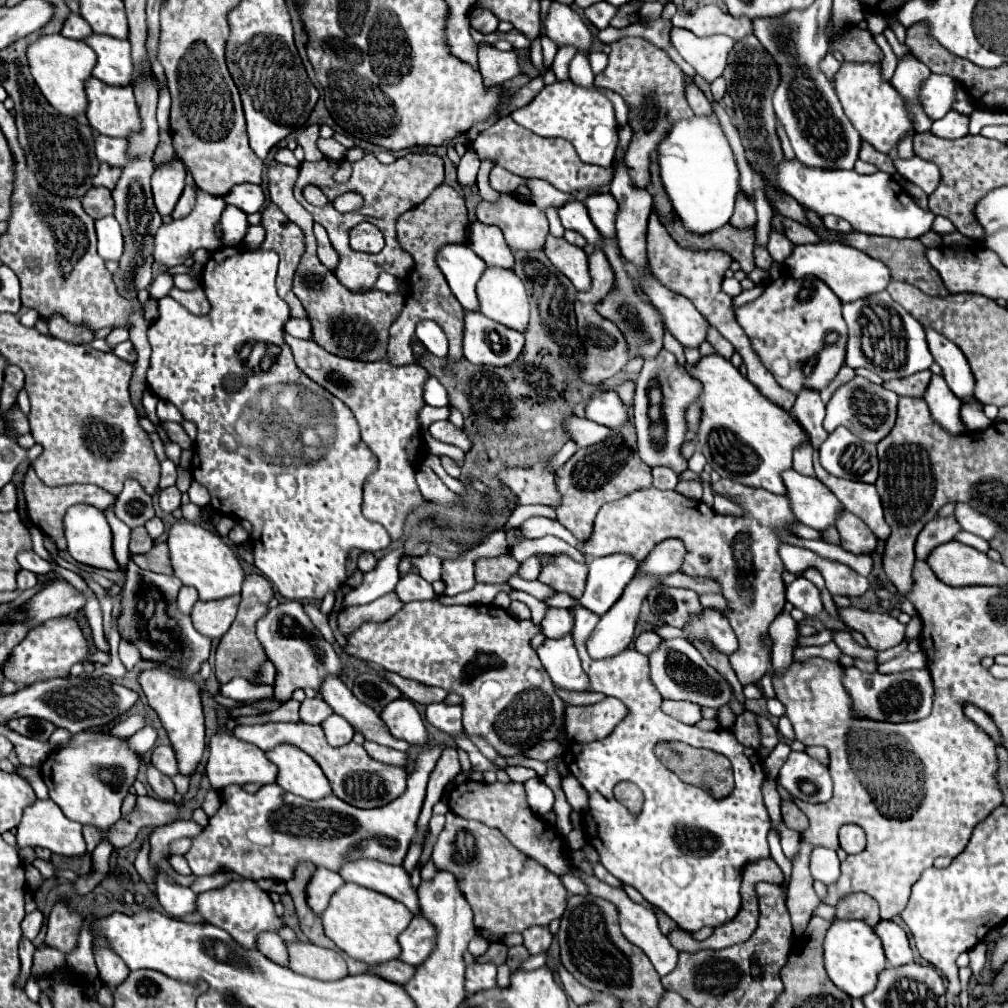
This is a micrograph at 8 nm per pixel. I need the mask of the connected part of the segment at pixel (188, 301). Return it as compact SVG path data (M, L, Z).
M174 287L170 291L170 297L176 299L180 305L184 305L194 315L206 315L210 311L210 303L208 303L206 293L204 293L202 287L192 289L192 291L182 291L182 289Z

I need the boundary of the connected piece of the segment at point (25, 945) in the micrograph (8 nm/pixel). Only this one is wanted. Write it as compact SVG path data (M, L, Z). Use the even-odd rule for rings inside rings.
M22 937L22 939L20 939L20 961L22 961L22 975L20 975L20 981L18 981L18 985L20 985L20 987L24 987L26 977L30 975L30 967L32 967L32 955L34 955L34 951L36 951L34 943L32 943L30 939Z

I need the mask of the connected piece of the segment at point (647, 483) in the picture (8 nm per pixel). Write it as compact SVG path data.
M632 425L618 429L618 435L608 437L604 443L592 445L592 449L578 449L558 471L556 471L558 493L562 505L558 505L558 521L578 537L586 541L590 529L594 529L594 517L606 501L614 501L634 493L638 489L652 487L652 469L644 465L636 453L636 433Z

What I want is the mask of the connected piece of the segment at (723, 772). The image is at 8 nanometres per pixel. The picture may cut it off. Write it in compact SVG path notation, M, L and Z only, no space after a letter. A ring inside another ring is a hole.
M682 743L656 745L654 753L664 765L674 769L680 779L684 779L686 783L708 787L710 793L718 799L726 797L734 787L730 761L720 753L696 749ZM670 747L676 747L680 751L680 759L670 755Z

